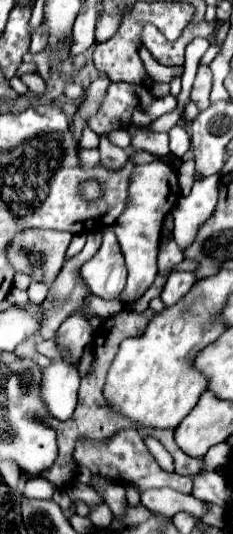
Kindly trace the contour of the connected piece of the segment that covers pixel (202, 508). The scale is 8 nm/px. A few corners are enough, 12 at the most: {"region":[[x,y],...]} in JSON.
{"region":[[172,489],[144,491],[142,505],[166,517],[186,511],[194,517],[208,505]]}

